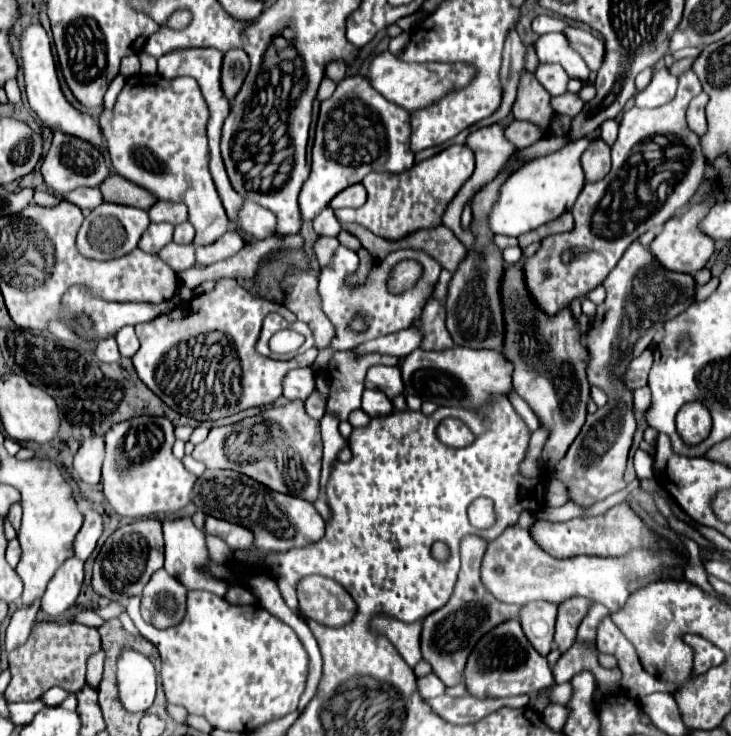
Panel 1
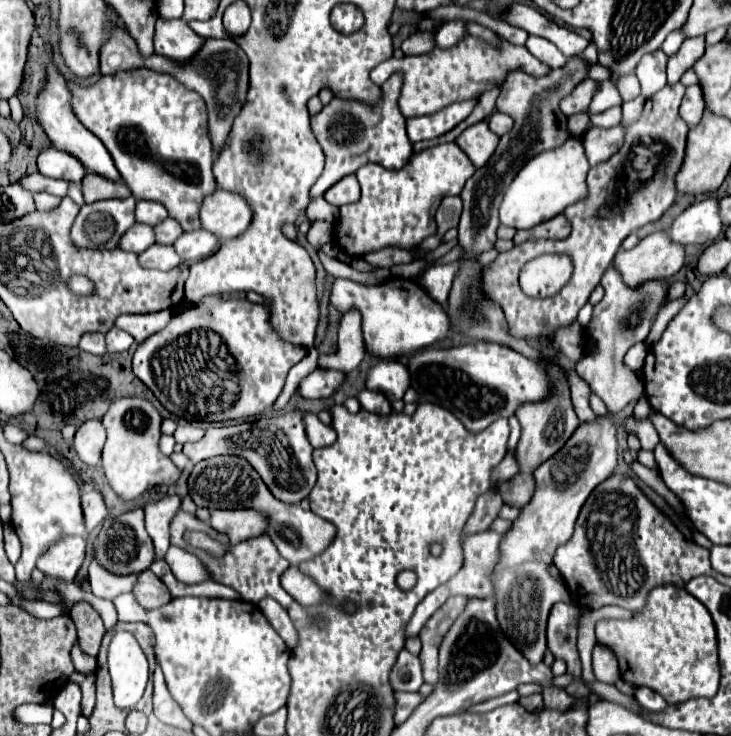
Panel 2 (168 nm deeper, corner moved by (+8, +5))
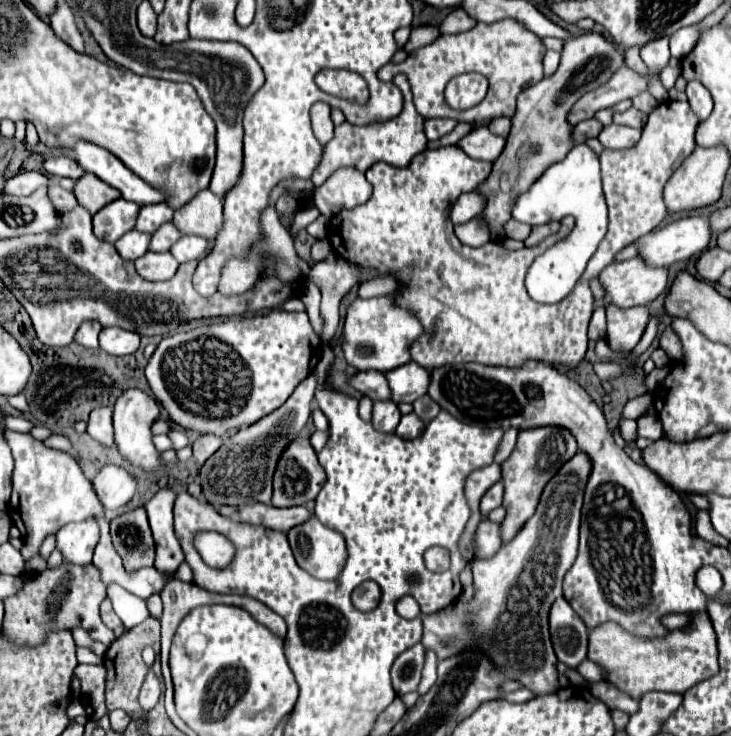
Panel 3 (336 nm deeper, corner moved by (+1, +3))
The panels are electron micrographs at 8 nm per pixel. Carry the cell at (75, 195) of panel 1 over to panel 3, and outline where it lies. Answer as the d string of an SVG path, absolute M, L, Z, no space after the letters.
M23 171L11 179L7 179L5 183L5 193L11 195L31 195L35 189L39 189L39 185L47 185L49 187L49 177L45 173L39 171Z

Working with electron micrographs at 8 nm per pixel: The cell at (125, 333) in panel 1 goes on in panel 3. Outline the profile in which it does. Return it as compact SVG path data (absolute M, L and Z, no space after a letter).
M105 327L99 335L99 345L109 355L133 355L139 349L139 333L119 327Z

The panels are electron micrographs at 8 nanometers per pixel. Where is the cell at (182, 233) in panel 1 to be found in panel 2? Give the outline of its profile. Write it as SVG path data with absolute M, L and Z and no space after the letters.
M164 219L164 223L158 223L154 227L156 233L156 243L160 245L172 245L180 235L182 235L182 227L180 223L176 223L176 219Z

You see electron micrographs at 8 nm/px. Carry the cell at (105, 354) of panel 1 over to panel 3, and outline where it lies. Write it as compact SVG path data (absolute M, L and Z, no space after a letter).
M83 323L75 335L75 341L83 347L89 349L99 349L99 333L101 333L101 325L99 323Z

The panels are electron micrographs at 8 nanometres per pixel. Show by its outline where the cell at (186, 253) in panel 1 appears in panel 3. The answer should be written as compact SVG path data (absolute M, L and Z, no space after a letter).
M145 253L143 257L139 257L135 261L135 269L137 273L147 279L147 281L165 281L171 279L177 271L179 263L175 261L175 257L171 257L171 253Z

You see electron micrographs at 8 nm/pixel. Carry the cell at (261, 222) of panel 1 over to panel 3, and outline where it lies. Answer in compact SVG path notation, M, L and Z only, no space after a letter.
M205 189L179 211L175 211L173 223L183 235L201 235L209 241L215 241L223 229L223 217L223 199L211 193L211 189Z

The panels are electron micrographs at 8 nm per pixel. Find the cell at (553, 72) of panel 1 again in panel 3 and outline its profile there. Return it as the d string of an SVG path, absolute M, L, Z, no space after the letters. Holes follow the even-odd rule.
M507 19L491 25L477 23L467 33L441 35L431 45L417 49L417 53L411 53L403 63L391 61L383 65L377 77L381 81L391 81L397 73L405 73L409 77L409 83L415 87L415 97L413 97L415 109L425 119L451 117L457 121L473 121L475 125L481 125L481 123L489 123L495 117L513 115L515 99L519 91L523 91L525 85L543 79L543 55L545 55L545 47L541 39L535 33L529 33L521 23ZM465 71L475 71L485 75L489 81L489 93L479 105L467 111L459 111L445 103L443 91L453 77Z

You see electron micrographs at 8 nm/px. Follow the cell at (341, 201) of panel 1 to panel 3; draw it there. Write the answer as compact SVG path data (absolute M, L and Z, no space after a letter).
M337 169L335 177L315 189L315 207L323 217L333 217L343 209L363 205L371 197L371 183L357 169Z

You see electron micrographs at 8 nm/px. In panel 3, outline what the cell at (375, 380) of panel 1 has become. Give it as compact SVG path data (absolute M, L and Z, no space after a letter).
M415 361L395 367L385 373L391 389L391 399L399 403L413 403L423 397L429 387L429 371Z

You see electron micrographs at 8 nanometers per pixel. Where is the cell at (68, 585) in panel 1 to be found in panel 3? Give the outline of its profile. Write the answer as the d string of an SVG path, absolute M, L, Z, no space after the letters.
M87 519L81 523L67 523L55 535L57 549L61 551L65 561L73 561L73 565L89 565L93 557L93 549L99 541L99 527L95 519Z

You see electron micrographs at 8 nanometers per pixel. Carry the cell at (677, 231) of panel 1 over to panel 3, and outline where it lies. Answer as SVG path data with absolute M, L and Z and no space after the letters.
M639 255L621 263L611 263L599 277L607 291L605 305L615 303L619 307L649 305L667 289L667 279L667 267L647 265Z

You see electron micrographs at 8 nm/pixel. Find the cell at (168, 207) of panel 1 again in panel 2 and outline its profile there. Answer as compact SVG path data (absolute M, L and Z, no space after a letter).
M138 201L136 203L136 223L146 223L146 225L158 225L168 217L164 205L156 201Z

